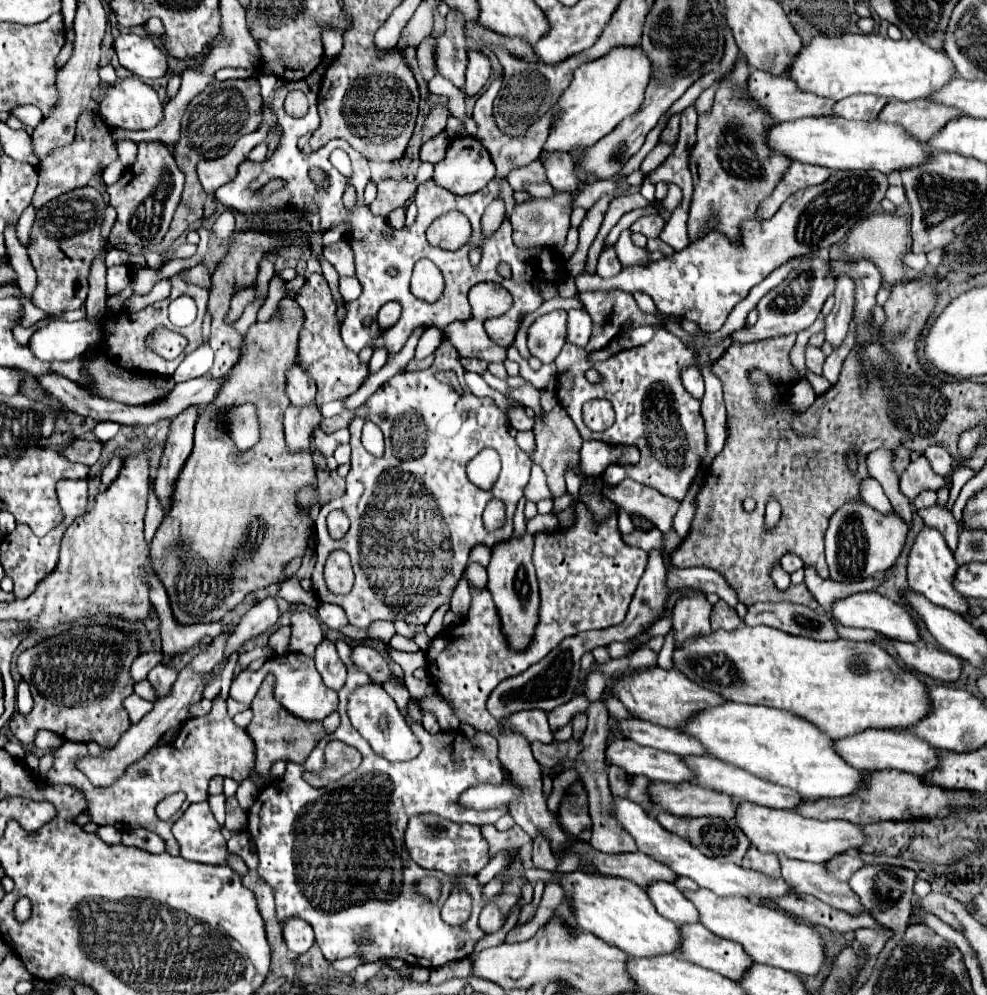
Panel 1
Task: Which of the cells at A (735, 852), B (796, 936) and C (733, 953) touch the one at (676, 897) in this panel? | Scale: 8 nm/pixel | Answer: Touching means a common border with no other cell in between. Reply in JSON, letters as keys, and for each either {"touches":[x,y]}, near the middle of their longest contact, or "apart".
{"A":"apart","B":{"touches":[693,905]},"C":{"touches":[689,923]}}

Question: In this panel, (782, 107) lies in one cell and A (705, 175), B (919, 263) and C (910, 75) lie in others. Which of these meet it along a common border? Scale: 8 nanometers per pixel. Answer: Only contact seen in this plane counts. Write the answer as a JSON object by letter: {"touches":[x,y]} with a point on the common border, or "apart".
{"A":{"touches":[763,110]},"B":"apart","C":{"touches":[809,91]}}

